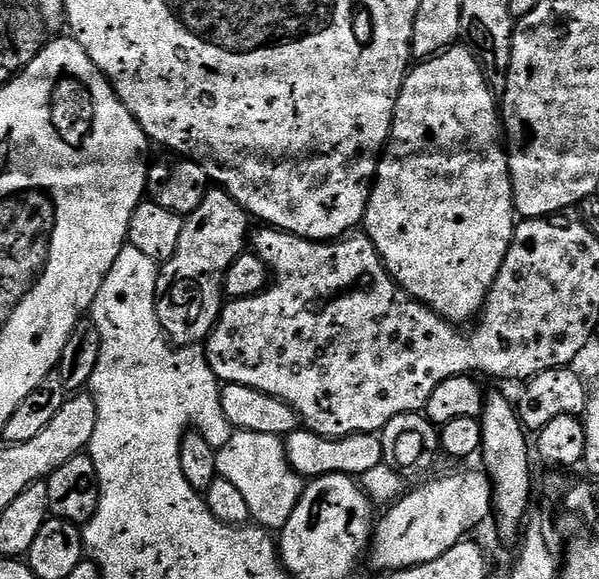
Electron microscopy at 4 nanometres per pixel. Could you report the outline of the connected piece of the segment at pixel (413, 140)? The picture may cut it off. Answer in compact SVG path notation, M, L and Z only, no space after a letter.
M455 45L449 47L448 50L440 52L439 55L433 56L425 61L419 62L407 74L404 85L400 89L400 97L396 101L396 109L394 110L394 124L390 130L389 140L378 160L378 173L374 176L374 185L370 188L370 200L366 206L366 218L364 220L364 234L367 239L376 245L378 256L382 259L382 264L386 267L386 272L395 279L413 299L417 299L419 303L430 307L435 311L441 319L447 319L449 323L455 325L469 324L471 321L477 320L478 316L482 314L482 307L486 303L488 293L492 289L492 285L496 281L496 277L500 273L500 265L504 265L504 257L508 253L508 249L512 245L512 237L514 236L514 229L516 226L516 212L514 209L514 186L510 180L510 160L508 158L507 148L504 146L504 124L500 118L500 103L494 94L494 90L490 87L490 82L486 80L486 73L481 63L478 61L478 56L469 46Z

